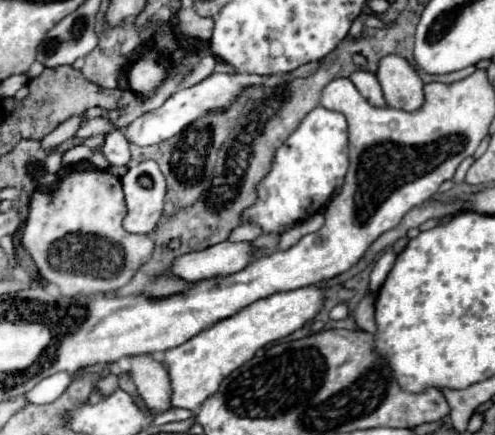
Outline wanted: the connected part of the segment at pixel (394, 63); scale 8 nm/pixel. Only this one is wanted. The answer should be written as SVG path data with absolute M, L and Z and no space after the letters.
M387 55L379 61L377 79L387 105L403 111L417 111L423 103L423 81L417 71L399 55Z

